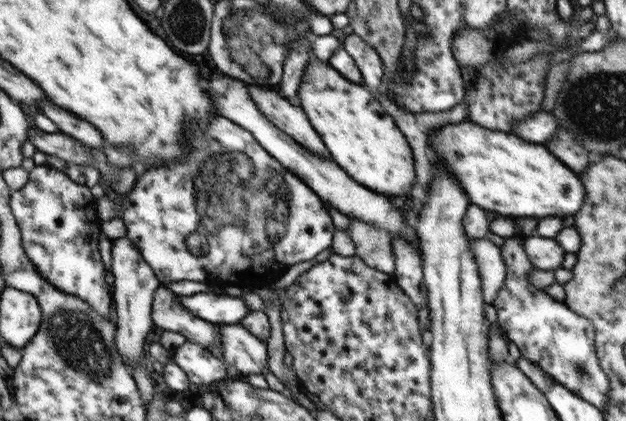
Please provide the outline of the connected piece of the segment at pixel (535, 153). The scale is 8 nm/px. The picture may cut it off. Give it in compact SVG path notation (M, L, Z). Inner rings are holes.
M461 121L457 124L445 124L435 129L428 136L428 144L436 150L442 164L448 172L457 179L465 191L471 205L481 207L506 217L567 217L581 210L586 199L585 189L579 173L565 166L543 144L527 142L513 132L489 130L471 121Z

